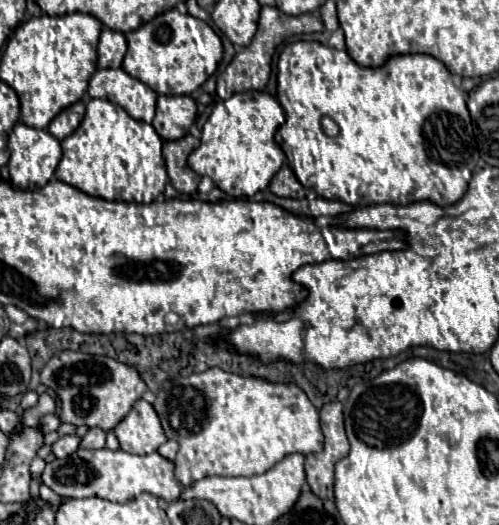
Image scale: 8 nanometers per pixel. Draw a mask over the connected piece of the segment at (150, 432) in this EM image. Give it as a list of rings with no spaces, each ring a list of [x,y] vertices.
[[[144,399],[136,401],[132,411],[114,427],[114,435],[120,441],[122,451],[136,455],[156,453],[158,447],[166,443],[158,415]]]

